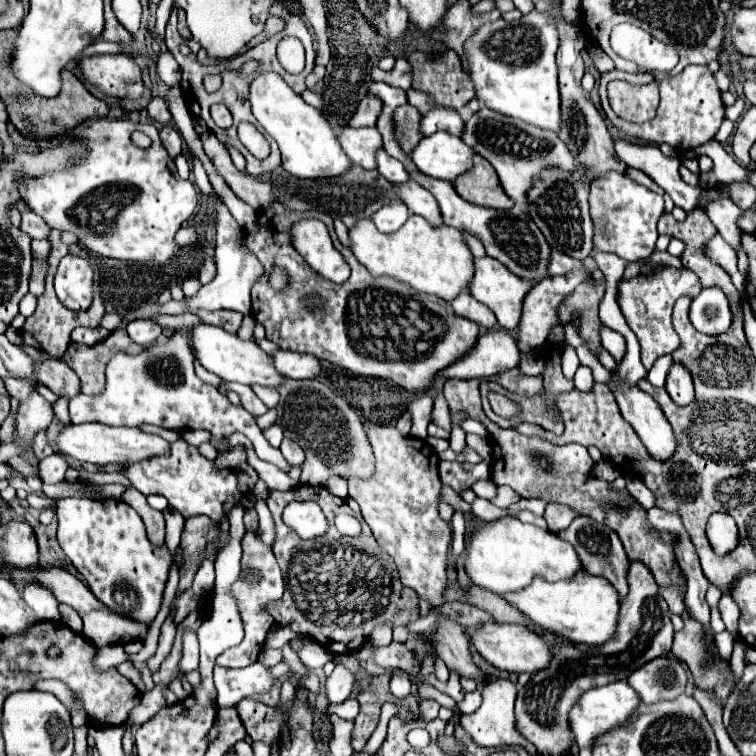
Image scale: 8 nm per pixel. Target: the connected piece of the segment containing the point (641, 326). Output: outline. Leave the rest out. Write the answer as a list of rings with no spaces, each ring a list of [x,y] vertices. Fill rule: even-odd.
[[[665,267],[655,275],[637,275],[621,283],[619,307],[641,343],[641,363],[645,365],[647,371],[653,367],[657,357],[673,353],[679,347],[679,337],[671,325],[673,303],[683,295],[689,295],[694,299],[701,290],[701,285],[693,285],[693,273],[689,269],[675,269],[675,267]]]

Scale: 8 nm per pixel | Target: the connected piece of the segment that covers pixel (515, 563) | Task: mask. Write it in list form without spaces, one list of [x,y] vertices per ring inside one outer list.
[[[513,517],[501,519],[493,525],[479,523],[471,533],[467,551],[467,573],[471,581],[499,595],[529,587],[533,577],[541,577],[545,581],[561,581],[571,579],[577,571],[583,569],[581,559],[569,541],[561,539],[557,533],[521,523]]]

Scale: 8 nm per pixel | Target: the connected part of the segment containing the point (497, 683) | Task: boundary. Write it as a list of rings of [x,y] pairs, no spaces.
[[[491,677],[491,681],[483,683],[481,695],[483,695],[481,707],[475,713],[471,713],[471,715],[461,715],[461,725],[469,731],[473,741],[477,741],[483,747],[523,745],[529,751],[529,755],[535,755],[537,753],[535,747],[517,731],[517,725],[515,725],[515,713],[513,713],[513,705],[515,705],[515,697],[517,697],[515,683],[511,683],[509,679]]]

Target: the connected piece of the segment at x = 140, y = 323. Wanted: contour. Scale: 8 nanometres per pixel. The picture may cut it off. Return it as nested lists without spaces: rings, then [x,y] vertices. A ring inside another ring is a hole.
[[[135,319],[127,325],[129,337],[139,345],[151,345],[163,333],[163,327],[153,319]]]

